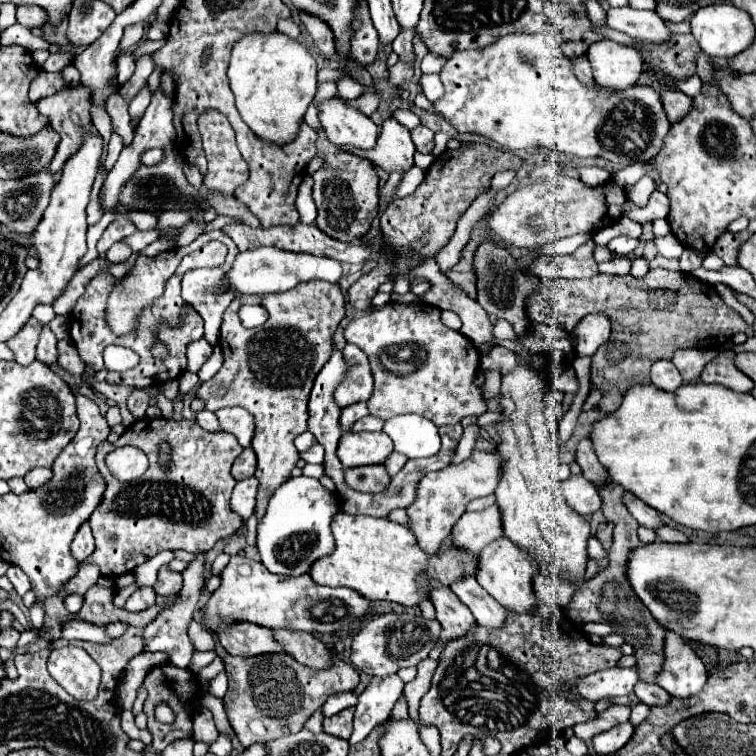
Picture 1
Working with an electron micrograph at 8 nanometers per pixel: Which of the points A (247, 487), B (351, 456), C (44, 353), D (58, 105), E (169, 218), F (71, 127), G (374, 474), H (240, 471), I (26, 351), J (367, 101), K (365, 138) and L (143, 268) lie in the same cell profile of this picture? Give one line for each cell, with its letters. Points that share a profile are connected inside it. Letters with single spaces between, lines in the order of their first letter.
A
B
C
D F
E
G
H
I
J
K
L

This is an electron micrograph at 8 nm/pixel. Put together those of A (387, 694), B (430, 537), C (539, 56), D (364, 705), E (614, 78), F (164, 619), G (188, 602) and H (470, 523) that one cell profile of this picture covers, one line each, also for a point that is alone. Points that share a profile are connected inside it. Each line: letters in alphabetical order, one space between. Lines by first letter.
A D
B
C
E
F G
H

